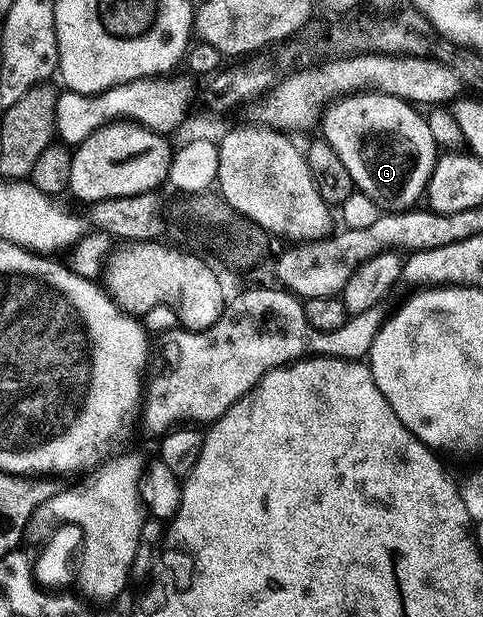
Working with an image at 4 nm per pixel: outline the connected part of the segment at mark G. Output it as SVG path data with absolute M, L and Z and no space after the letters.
M347 93L335 101L331 108L328 106L322 112L321 135L335 150L337 157L341 157L345 169L349 169L349 177L355 182L355 190L365 193L380 209L386 209L388 212L414 208L418 204L415 202L424 198L427 182L437 158L433 133L429 133L426 118L422 114L418 115L415 112L418 110L412 104L392 95Z

